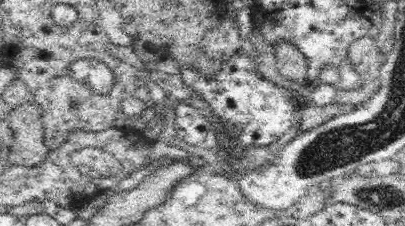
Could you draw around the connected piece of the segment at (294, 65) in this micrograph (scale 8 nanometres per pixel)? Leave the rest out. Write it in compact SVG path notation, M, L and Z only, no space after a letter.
M281 42L274 47L276 52L277 69L281 76L298 85L308 83L307 57L299 50L296 44Z

